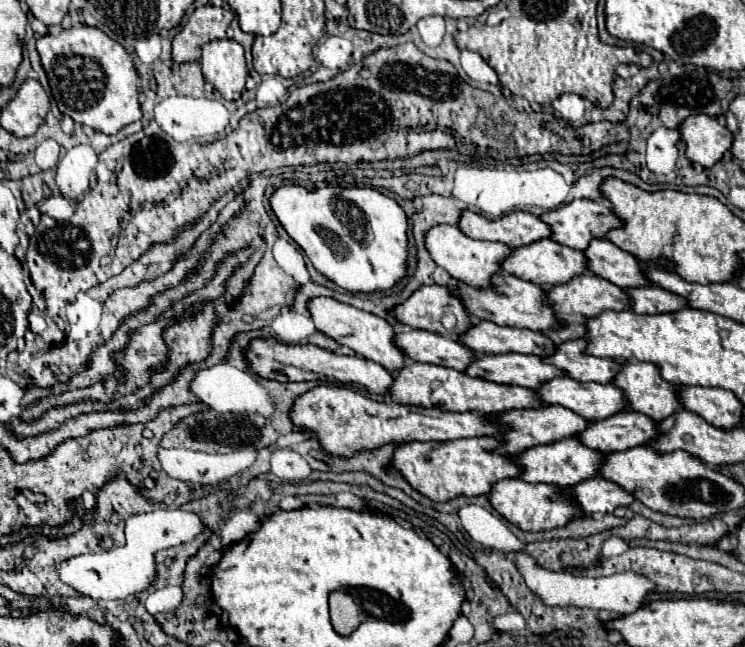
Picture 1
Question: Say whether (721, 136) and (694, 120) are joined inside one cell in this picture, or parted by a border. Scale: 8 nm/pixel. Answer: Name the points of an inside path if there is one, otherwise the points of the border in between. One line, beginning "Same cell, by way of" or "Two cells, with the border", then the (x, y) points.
Same cell, by way of (709, 128)

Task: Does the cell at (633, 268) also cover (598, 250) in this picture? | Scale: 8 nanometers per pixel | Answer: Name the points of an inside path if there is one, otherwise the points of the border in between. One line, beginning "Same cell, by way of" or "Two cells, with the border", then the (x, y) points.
Same cell, by way of (633, 266)

